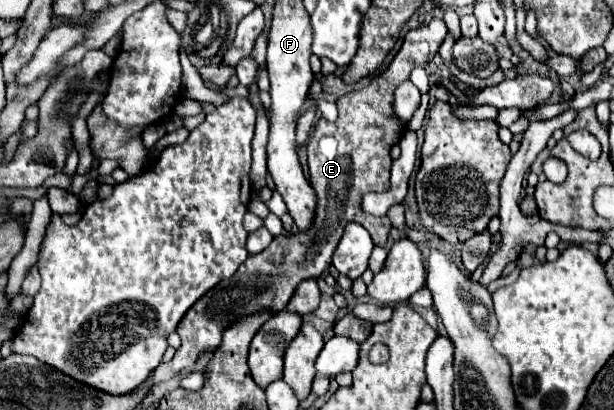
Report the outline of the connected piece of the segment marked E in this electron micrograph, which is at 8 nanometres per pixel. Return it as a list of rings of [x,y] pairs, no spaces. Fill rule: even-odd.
[[[436,18],[430,24],[410,30],[400,52],[384,74],[376,76],[370,86],[338,98],[336,106],[340,116],[336,122],[328,122],[324,118],[316,122],[316,128],[308,142],[310,184],[318,196],[318,208],[312,228],[308,232],[290,234],[288,238],[274,238],[264,252],[248,256],[246,264],[242,264],[230,280],[220,282],[216,288],[204,294],[180,320],[176,332],[180,334],[182,344],[168,364],[160,364],[158,370],[154,370],[152,384],[178,376],[180,370],[194,364],[202,352],[216,350],[222,340],[222,330],[238,318],[254,314],[258,310],[284,310],[302,280],[318,278],[330,266],[332,252],[342,238],[342,230],[348,222],[362,224],[370,232],[376,246],[386,244],[386,226],[388,232],[392,228],[390,218],[366,214],[362,210],[362,196],[368,192],[386,192],[390,188],[390,148],[392,144],[398,144],[404,130],[408,130],[408,126],[394,116],[394,90],[400,82],[410,78],[410,72],[416,66],[426,68],[430,64],[446,34],[446,24]]]

